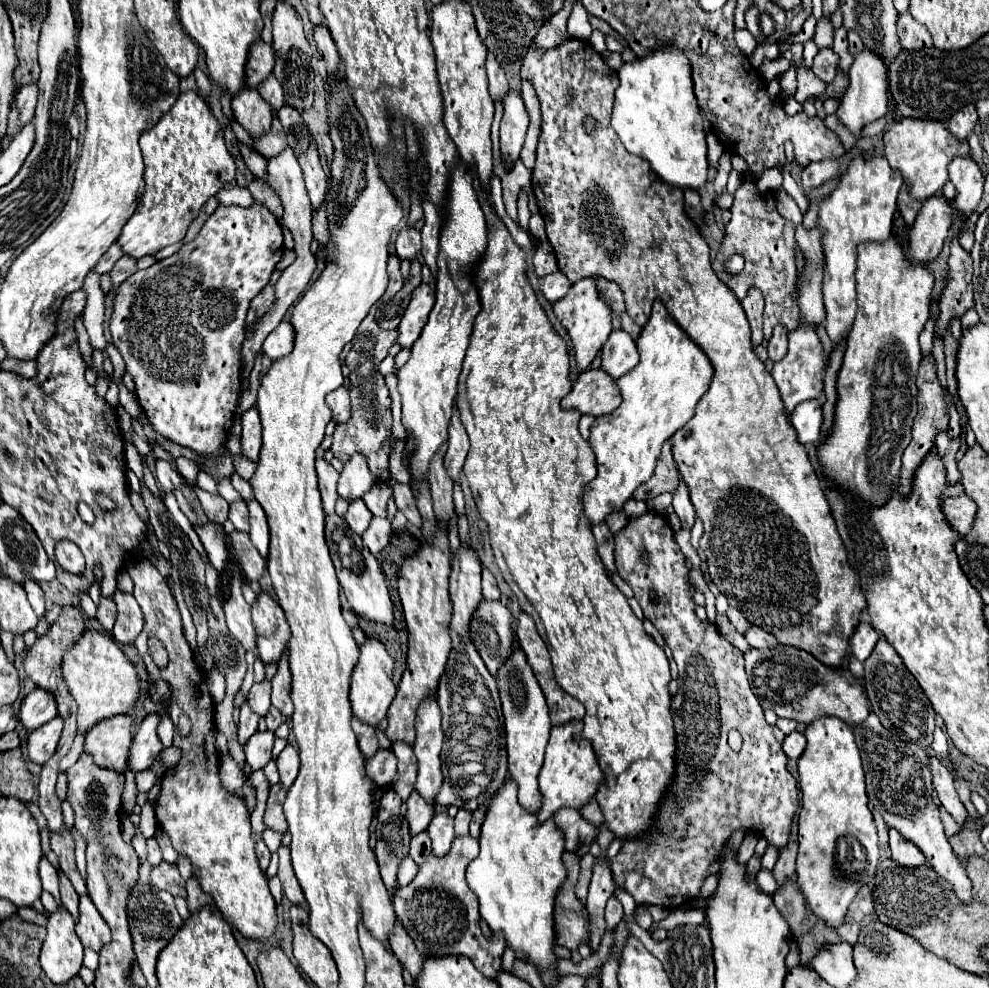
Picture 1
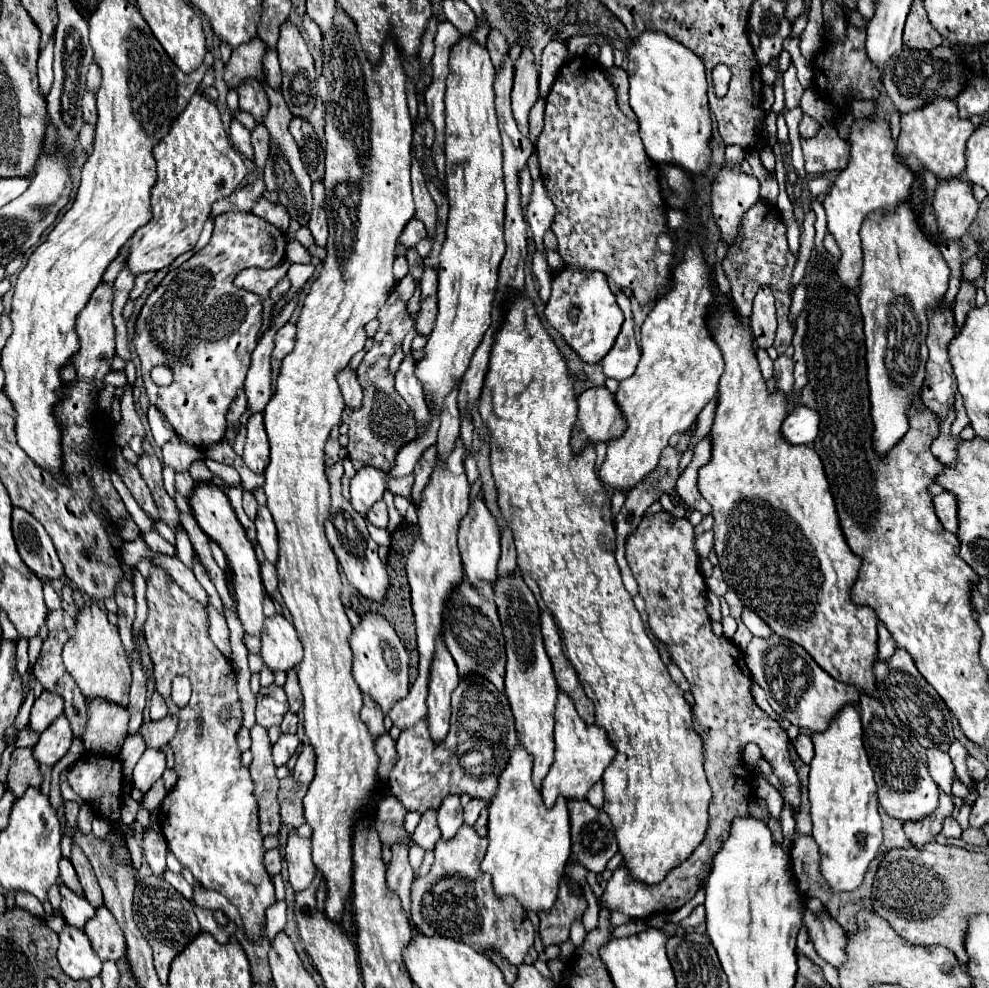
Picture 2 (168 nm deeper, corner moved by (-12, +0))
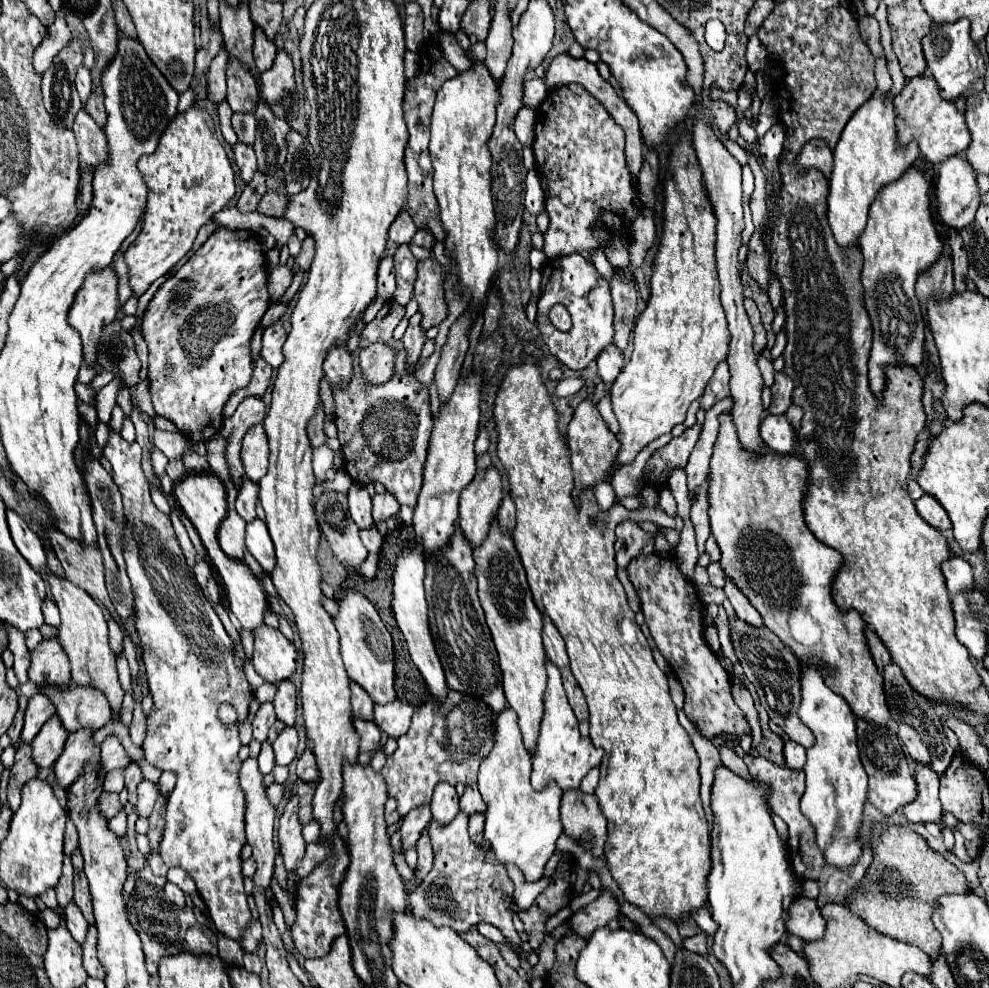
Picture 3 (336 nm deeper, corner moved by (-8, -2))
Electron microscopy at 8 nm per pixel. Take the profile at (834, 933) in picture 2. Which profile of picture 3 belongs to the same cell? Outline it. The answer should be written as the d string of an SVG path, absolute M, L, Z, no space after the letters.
M798 897L788 907L786 929L804 941L816 941L824 935L826 921L820 917L820 909L814 899Z

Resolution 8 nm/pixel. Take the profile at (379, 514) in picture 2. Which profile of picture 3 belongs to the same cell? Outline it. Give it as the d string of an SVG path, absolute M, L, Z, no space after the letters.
M386 491L384 495L374 495L372 503L374 503L374 507L372 507L374 521L384 521L392 515L398 515L398 511L400 511L400 503L394 497L394 493L390 493L390 491Z

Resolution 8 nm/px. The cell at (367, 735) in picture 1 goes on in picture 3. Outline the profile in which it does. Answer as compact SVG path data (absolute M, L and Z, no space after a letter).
M350 681L350 691L352 691L352 715L372 721L372 709L374 709L374 701L370 699L370 695L360 689L360 685L356 685L354 681Z

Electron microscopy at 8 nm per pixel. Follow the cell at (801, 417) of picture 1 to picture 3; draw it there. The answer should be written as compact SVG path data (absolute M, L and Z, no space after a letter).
M768 415L760 423L760 437L764 445L776 453L788 453L794 445L794 429L784 415Z

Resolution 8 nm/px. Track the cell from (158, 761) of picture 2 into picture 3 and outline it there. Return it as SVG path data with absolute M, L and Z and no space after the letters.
M144 779L144 781L138 785L138 803L136 803L136 813L138 813L138 817L148 817L148 815L150 815L154 803L156 803L156 797L158 797L156 785Z

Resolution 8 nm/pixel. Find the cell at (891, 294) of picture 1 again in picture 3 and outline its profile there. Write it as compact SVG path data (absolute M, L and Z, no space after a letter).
M912 165L892 185L884 185L870 205L868 225L860 235L860 249L864 255L862 287L864 303L872 319L874 339L868 361L870 389L876 397L884 391L884 365L922 365L924 319L914 291L918 273L926 271L942 253L944 245L932 221L930 183Z

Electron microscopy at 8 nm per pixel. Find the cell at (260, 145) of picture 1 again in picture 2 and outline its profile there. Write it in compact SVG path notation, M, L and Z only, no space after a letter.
M256 125L256 129L252 131L252 147L256 155L256 167L262 171L270 153L270 133L266 131L264 125Z

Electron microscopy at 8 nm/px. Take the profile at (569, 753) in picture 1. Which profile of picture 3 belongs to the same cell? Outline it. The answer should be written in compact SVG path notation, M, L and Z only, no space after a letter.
M546 659L548 673L548 689L544 693L544 717L540 723L540 735L536 741L536 751L532 755L532 787L544 789L548 781L556 781L562 789L578 789L582 777L596 765L600 765L604 751L596 749L590 739L582 737L578 731L576 715L566 699L566 691L562 687L560 671L552 661Z

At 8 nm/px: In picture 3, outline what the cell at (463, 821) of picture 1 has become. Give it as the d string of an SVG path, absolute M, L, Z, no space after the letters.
M468 783L464 789L464 795L460 797L460 809L468 815L472 813L484 813L486 805L478 793L478 785L476 783Z

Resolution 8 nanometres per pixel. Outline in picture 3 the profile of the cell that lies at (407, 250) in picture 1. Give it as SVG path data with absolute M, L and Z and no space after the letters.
M400 211L398 217L394 219L392 227L388 229L388 239L394 241L396 245L402 245L402 243L410 243L414 233L416 233L416 225L414 225L412 217L408 217L408 213Z

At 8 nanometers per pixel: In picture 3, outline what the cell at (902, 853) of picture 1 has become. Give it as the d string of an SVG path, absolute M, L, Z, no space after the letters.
M914 765L914 779L918 785L916 801L904 807L908 821L936 821L942 819L942 805L938 799L938 777L928 765Z

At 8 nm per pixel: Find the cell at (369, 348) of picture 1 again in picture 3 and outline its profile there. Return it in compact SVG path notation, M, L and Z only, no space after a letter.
M386 301L378 311L374 321L370 321L360 333L360 347L370 345L372 341L384 341L398 351L396 359L396 377L388 385L372 387L360 377L360 367L354 363L354 373L348 383L348 389L332 389L334 395L334 423L338 427L338 439L344 455L344 469L348 475L360 483L368 485L380 481L388 491L396 493L396 499L402 505L414 507L420 487L422 487L422 469L428 449L428 439L432 431L432 413L428 387L416 379L406 365L406 353L400 343L392 339L396 325L402 321L404 307L396 301Z

